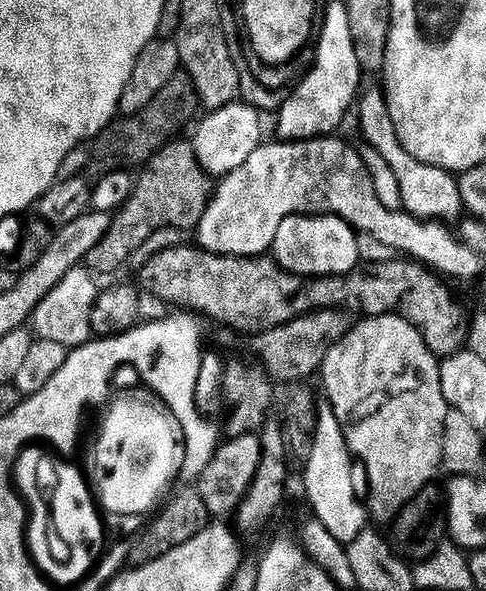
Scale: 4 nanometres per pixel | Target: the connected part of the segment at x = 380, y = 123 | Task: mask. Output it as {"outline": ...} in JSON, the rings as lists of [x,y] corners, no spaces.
{"outline":[[[379,85],[365,89],[358,98],[360,106],[360,130],[364,133],[363,141],[373,146],[390,164],[394,176],[398,176],[398,188],[402,188],[402,207],[407,213],[421,220],[448,220],[465,213],[464,201],[460,195],[460,183],[447,170],[439,170],[430,164],[422,164],[400,146],[394,124],[390,120],[388,104],[384,101],[384,91]]]}

